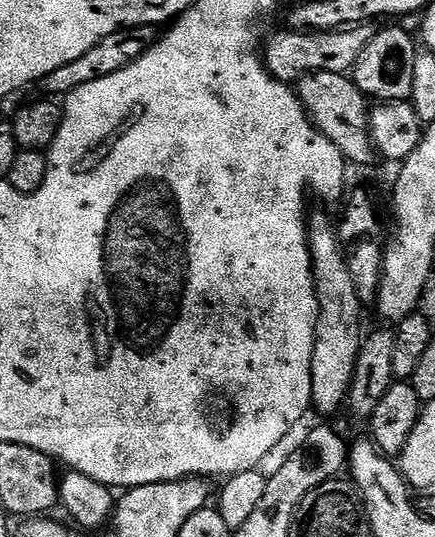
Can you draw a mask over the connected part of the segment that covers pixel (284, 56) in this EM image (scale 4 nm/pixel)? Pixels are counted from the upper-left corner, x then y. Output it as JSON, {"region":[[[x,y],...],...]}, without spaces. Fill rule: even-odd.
{"region":[[[374,24],[349,25],[346,29],[334,29],[333,31],[313,31],[312,33],[296,33],[294,31],[282,31],[275,33],[266,41],[261,49],[263,64],[276,81],[294,82],[300,75],[309,73],[350,74],[355,68],[361,51],[365,51],[365,43],[373,39],[377,32]]]}

